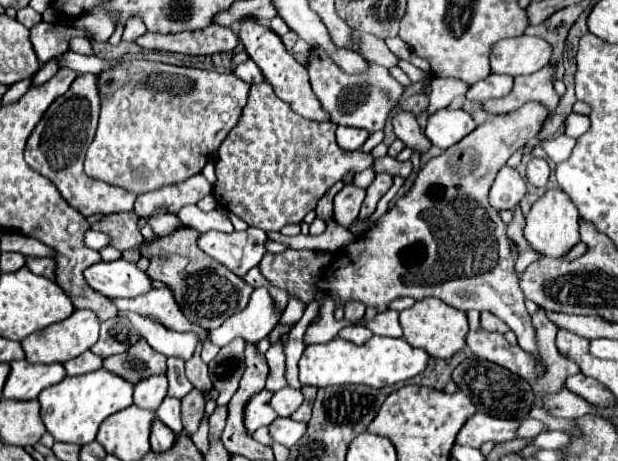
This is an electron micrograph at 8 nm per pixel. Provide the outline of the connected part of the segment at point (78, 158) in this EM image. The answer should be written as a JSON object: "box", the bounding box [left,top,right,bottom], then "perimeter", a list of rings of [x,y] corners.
{"box":[24,74,137,216],"perimeter":[[[78,74],[76,80],[70,84],[68,92],[62,94],[60,98],[56,98],[52,102],[52,106],[44,112],[42,120],[36,124],[36,128],[32,130],[30,138],[28,138],[28,144],[26,144],[26,152],[24,152],[24,158],[26,158],[26,164],[30,168],[34,168],[36,172],[40,172],[42,176],[46,176],[52,184],[56,184],[58,192],[62,194],[62,198],[74,208],[78,210],[82,216],[90,216],[90,214],[102,214],[109,215],[119,212],[128,212],[133,210],[134,203],[137,196],[120,188],[118,186],[112,186],[102,182],[102,180],[94,180],[90,176],[84,174],[84,156],[86,156],[86,148],[88,144],[92,142],[94,138],[94,132],[96,132],[96,124],[98,124],[98,112],[100,112],[100,100],[98,100],[98,88],[96,88],[96,80],[94,80],[94,74]]]}

